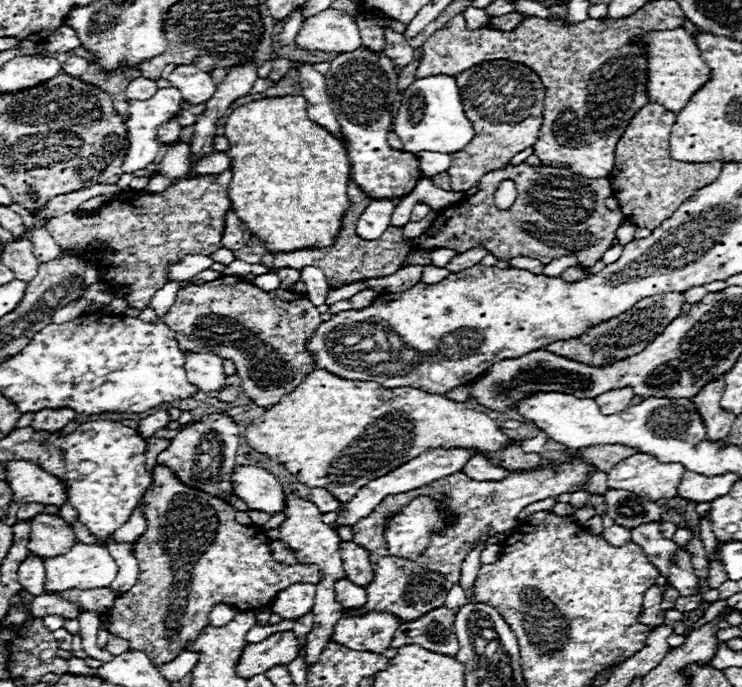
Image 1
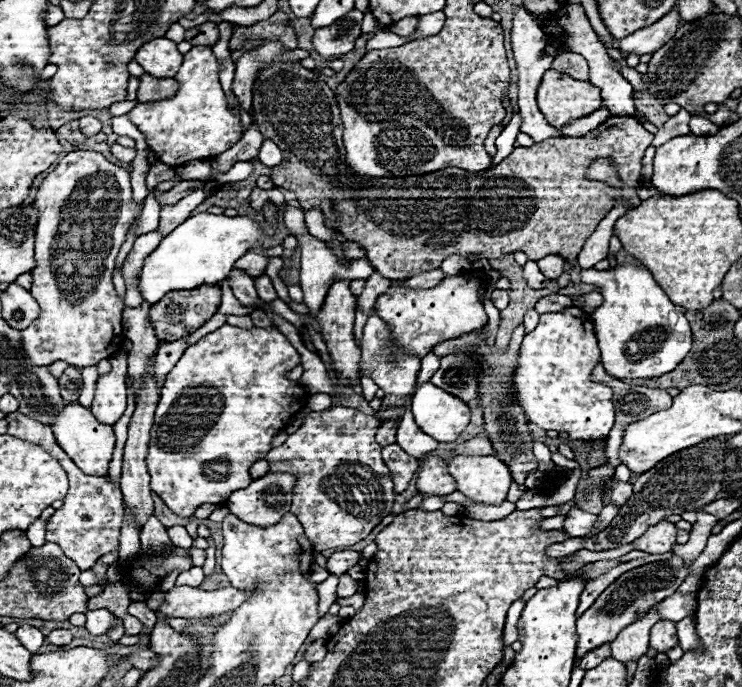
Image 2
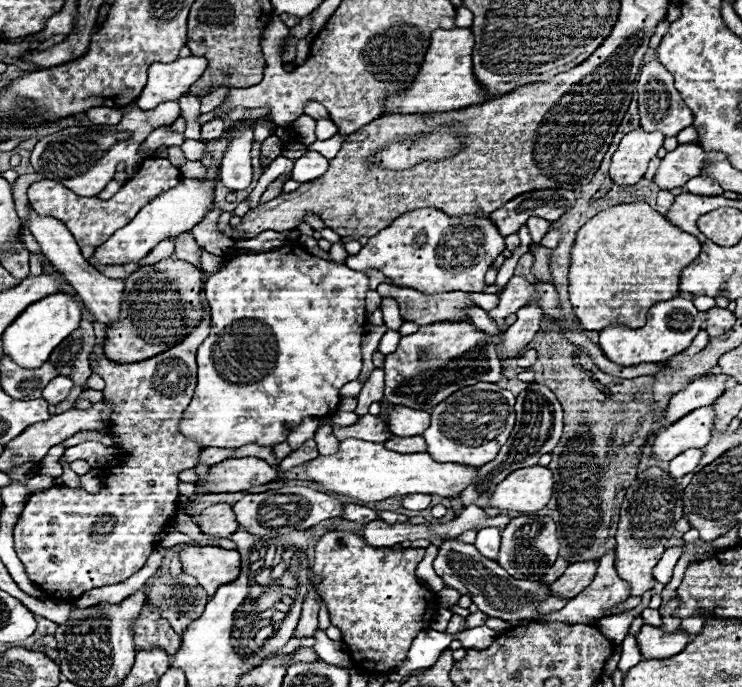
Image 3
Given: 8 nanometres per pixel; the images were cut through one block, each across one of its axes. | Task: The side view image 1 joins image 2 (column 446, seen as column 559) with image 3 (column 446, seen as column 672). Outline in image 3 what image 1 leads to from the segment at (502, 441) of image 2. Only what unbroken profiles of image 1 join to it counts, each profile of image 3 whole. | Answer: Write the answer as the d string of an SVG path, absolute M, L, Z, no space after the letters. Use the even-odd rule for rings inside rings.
M380 284L380 296L392 296L400 304L400 314L404 320L416 322L420 326L440 322L440 320L466 320L462 310L466 304L474 304L464 292L442 292L436 296L424 296L412 288L396 288L392 284Z

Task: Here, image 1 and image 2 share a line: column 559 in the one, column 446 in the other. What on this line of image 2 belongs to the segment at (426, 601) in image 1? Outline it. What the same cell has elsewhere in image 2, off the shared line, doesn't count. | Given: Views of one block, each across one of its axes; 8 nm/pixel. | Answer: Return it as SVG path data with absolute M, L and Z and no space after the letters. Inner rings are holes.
M438 456L424 458L418 472L416 488L428 496L446 496L458 490L456 480L452 480L452 476L448 474L446 462Z

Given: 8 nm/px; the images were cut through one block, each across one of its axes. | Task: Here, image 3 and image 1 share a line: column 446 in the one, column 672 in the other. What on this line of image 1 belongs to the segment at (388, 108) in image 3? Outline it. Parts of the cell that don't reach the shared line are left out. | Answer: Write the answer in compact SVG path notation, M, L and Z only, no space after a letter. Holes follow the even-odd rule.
M684 28L647 32L635 37L632 43L639 40L648 55L646 92L650 92L650 100L662 104L666 110L680 112L692 94L710 78L710 68L700 58L696 40Z

